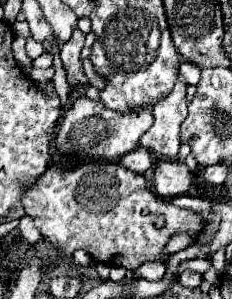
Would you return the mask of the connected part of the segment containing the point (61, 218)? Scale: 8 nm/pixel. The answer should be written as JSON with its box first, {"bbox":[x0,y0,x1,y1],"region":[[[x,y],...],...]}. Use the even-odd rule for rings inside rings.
{"bbox":[21,162,203,270],"region":[[[93,162],[73,168],[53,166],[23,190],[21,202],[25,214],[35,220],[39,232],[65,256],[71,256],[77,248],[83,248],[95,262],[135,270],[145,260],[161,258],[163,246],[175,232],[191,230],[199,234],[203,230],[203,222],[197,212],[161,200],[147,188],[147,184],[143,186],[143,180],[145,178],[141,174],[121,168],[119,162]],[[143,208],[149,208],[151,214],[145,216]],[[157,216],[165,216],[163,230],[153,228],[153,220]]]}

